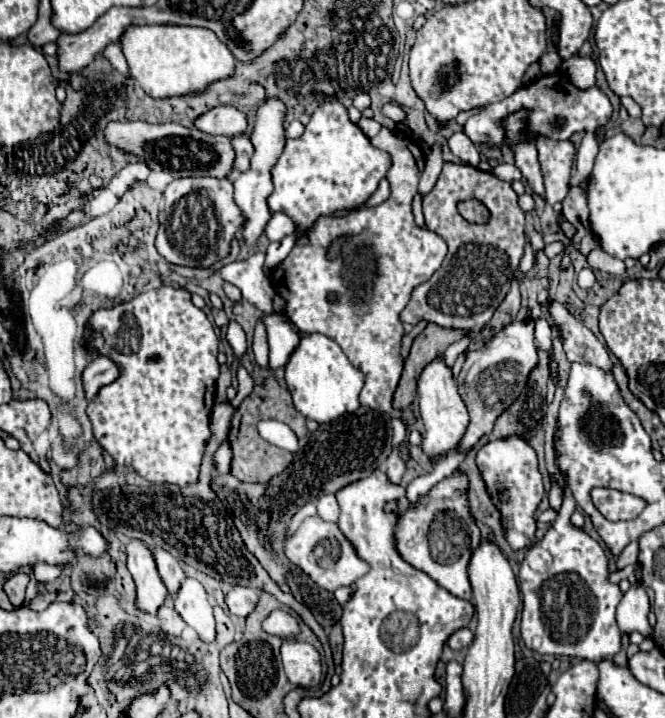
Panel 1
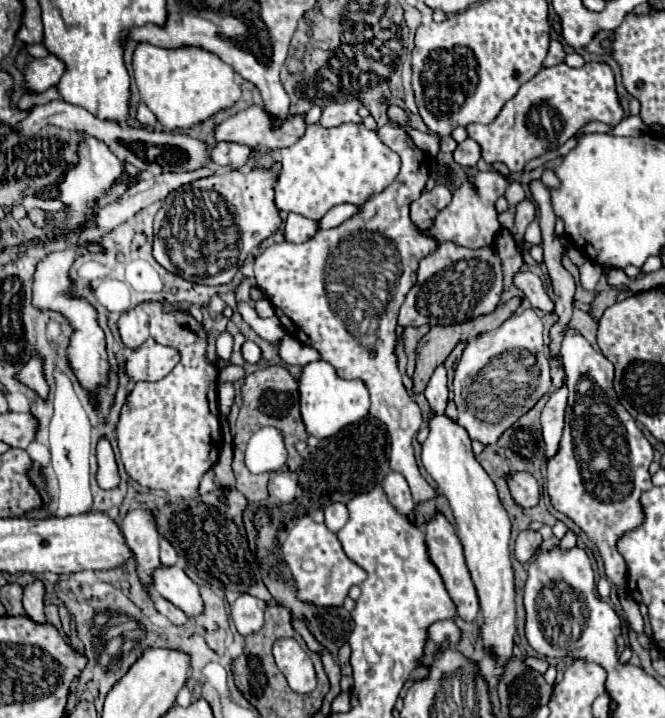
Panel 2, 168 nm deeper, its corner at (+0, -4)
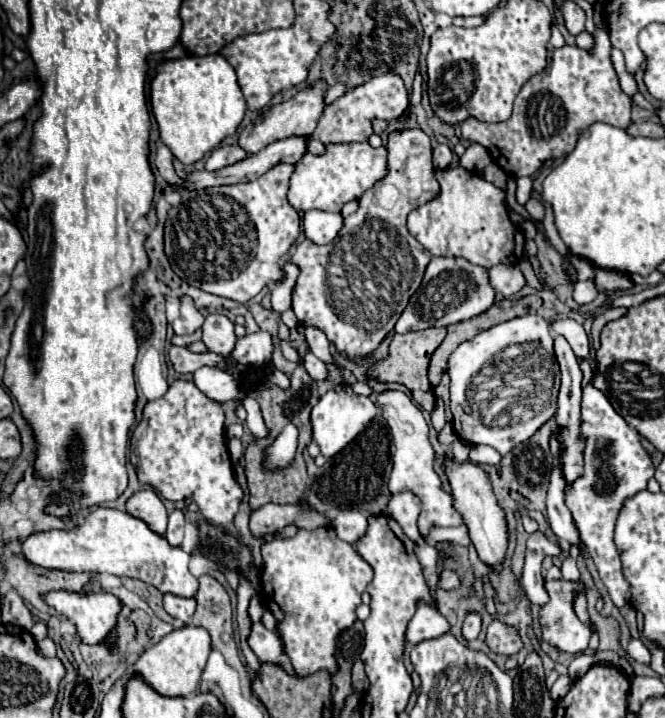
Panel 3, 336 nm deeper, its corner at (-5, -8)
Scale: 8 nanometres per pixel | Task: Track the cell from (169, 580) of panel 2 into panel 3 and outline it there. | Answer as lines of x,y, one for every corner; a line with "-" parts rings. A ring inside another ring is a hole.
97,508
81,526
71,530
39,532
21,542
21,554
43,568
71,568
71,572
107,572
129,576
159,588
163,594
195,596
199,582
189,572
191,554
171,546
165,536
153,532
143,520
117,508

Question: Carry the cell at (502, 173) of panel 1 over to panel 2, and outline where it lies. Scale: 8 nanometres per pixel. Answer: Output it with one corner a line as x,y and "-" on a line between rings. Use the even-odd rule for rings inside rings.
490,170
490,172
476,172
474,184
478,188
478,194
470,188
470,180
454,190
452,202
436,216
434,228
426,234
432,234
438,242
452,240
452,242
466,246
466,248
482,248
482,246
494,244
494,236
500,230
500,222
496,220
494,202
496,202
496,198
500,198
508,190
510,180
506,176
502,176
500,172

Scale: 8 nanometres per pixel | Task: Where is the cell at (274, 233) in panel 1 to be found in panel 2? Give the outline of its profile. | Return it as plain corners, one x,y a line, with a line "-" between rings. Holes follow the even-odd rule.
288,214
284,222
284,238
288,242
306,242
310,236
318,232
318,224
314,220
306,220
298,214

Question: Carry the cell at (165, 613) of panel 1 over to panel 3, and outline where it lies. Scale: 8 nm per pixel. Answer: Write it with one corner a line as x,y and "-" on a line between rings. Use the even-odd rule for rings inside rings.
165,594
165,610
183,622
187,622
195,612
195,598
183,598
175,594

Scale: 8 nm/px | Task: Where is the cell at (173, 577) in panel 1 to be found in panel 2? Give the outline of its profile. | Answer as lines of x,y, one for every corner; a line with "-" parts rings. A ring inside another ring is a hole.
160,540
160,562
166,568
176,566
176,552
174,552
174,546
168,540

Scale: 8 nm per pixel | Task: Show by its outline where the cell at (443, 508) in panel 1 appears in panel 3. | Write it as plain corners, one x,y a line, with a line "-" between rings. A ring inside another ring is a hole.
469,614
463,622
463,638
465,640
475,640
481,632
481,616
479,614

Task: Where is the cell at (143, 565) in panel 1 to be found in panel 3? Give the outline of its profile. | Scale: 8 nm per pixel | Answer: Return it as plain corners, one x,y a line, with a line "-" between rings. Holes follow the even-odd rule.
151,488
135,492
127,500
127,512
147,522
149,528
155,528
155,532
165,532
167,528
167,508
159,498
159,494

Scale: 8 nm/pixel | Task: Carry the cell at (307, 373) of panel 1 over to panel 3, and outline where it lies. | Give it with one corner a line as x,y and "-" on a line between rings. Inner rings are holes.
337,384
333,390
329,390
319,404
311,412
311,424
313,424
313,440
319,444
321,454
325,460
331,460
335,454
339,454
357,434
363,432
365,424
377,414
377,406
367,396
355,394
349,386

